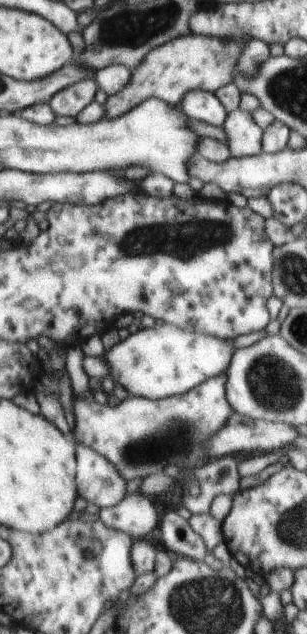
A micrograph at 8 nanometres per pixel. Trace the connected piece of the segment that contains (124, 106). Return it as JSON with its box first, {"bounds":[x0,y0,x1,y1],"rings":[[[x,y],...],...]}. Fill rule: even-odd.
{"bounds":[103,34,250,118],"rings":[[[188,34],[152,48],[140,60],[140,64],[130,70],[128,82],[116,94],[107,96],[103,104],[104,117],[118,118],[150,98],[158,98],[168,106],[176,106],[188,90],[204,90],[204,92],[213,93],[233,80],[232,70],[246,42],[250,42],[250,36],[238,38],[238,40],[234,38],[220,40],[214,36]],[[234,43],[239,43],[239,46]]]}

